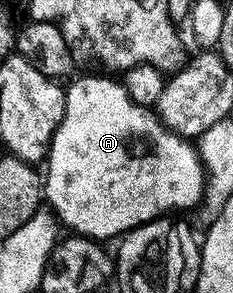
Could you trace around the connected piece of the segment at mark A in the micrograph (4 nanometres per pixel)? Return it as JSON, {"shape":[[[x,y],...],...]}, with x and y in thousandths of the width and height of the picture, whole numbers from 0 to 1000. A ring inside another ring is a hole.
{"shape":[[[335,263],[275,321],[275,403],[223,464],[197,539],[206,604],[197,590],[180,631],[185,669],[253,741],[258,768],[296,768],[296,785],[348,809],[511,812],[554,782],[734,730],[734,713],[845,703],[876,669],[884,614],[845,498],[734,454],[639,362],[575,352],[511,273]]]}

